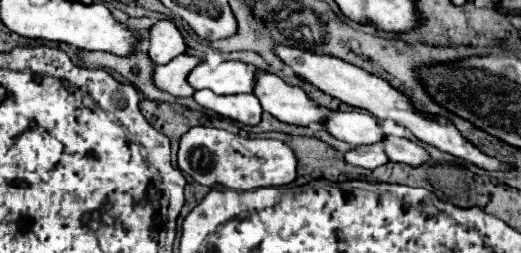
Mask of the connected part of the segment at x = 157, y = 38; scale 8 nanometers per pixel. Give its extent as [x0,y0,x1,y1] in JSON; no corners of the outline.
[148,21,186,65]

